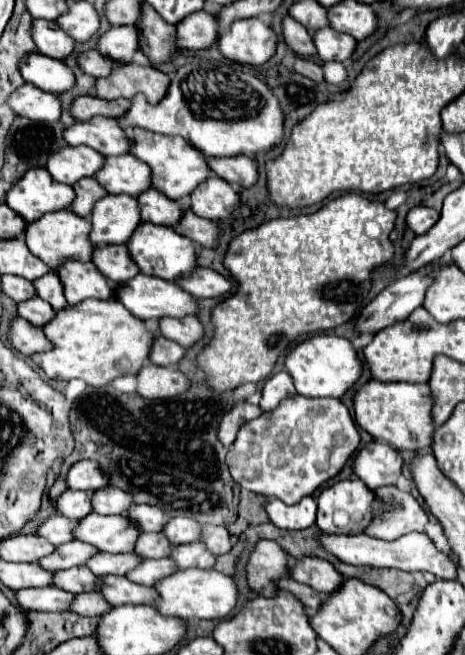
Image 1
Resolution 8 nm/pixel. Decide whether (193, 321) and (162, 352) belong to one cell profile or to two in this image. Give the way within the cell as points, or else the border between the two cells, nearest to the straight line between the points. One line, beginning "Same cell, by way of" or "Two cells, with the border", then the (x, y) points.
Two cells, with the border (157, 332), (160, 332), (165, 338), (173, 340), (173, 342), (177, 342), (177, 344), (180, 344), (183, 348), (186, 349)

